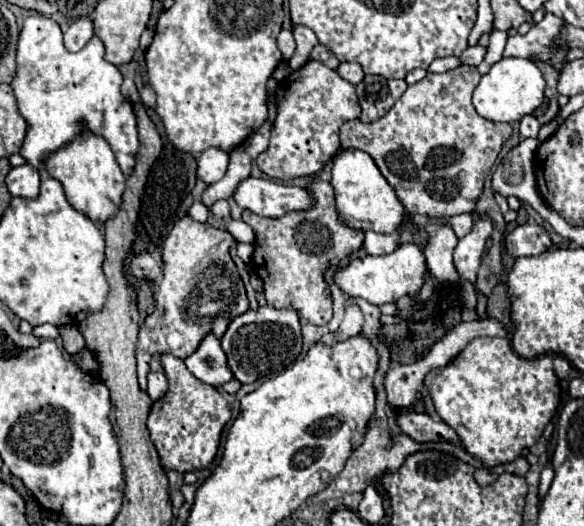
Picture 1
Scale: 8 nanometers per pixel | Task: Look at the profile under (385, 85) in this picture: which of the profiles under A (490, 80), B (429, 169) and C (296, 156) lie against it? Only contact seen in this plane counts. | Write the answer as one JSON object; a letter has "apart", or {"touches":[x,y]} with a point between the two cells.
{"A":"apart","B":{"touches":[387,112]},"C":{"touches":[358,101]}}

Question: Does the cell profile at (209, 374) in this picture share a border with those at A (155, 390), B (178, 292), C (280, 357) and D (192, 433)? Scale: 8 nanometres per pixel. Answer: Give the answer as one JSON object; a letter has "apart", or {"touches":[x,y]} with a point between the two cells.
{"A":"apart","B":{"touches":[202,341]},"C":{"touches":[226,359]},"D":{"touches":[198,378]}}

